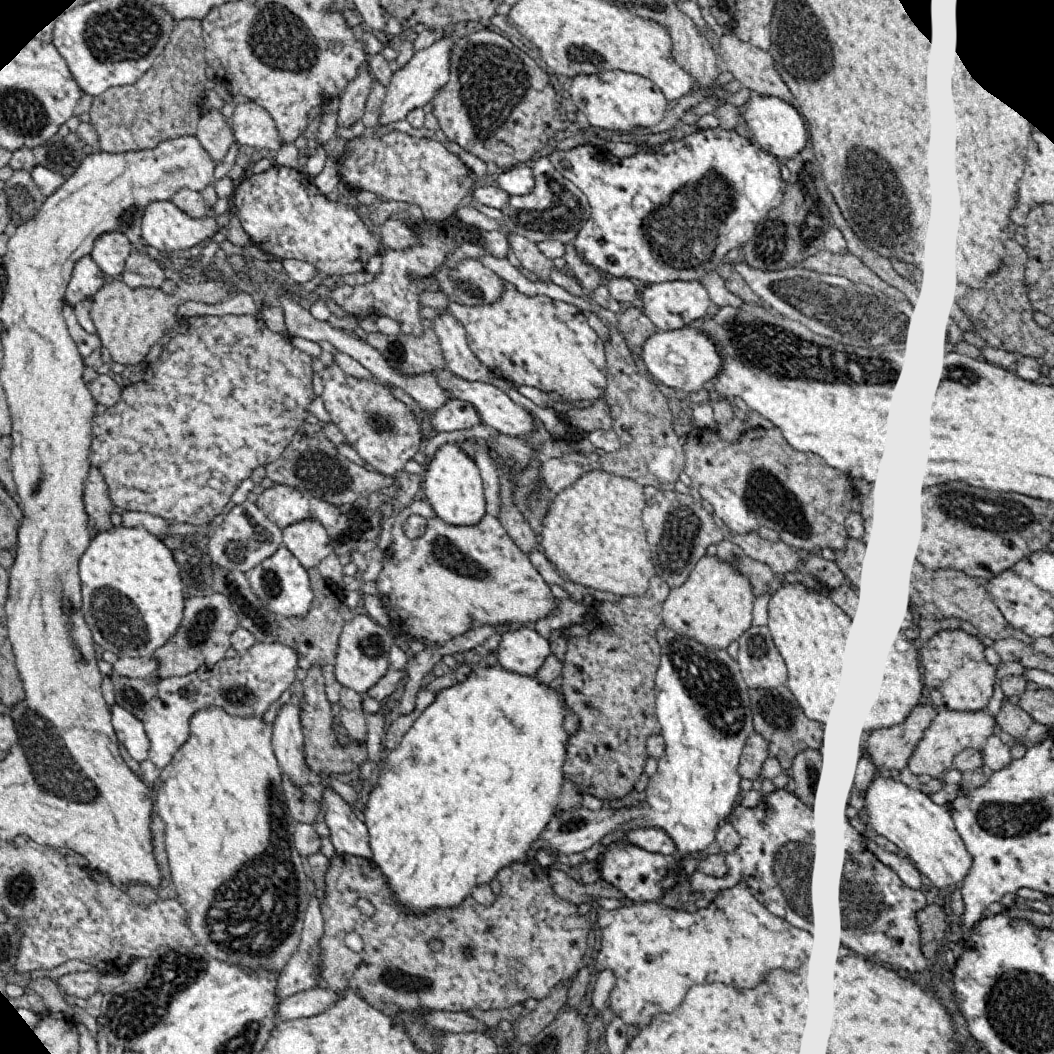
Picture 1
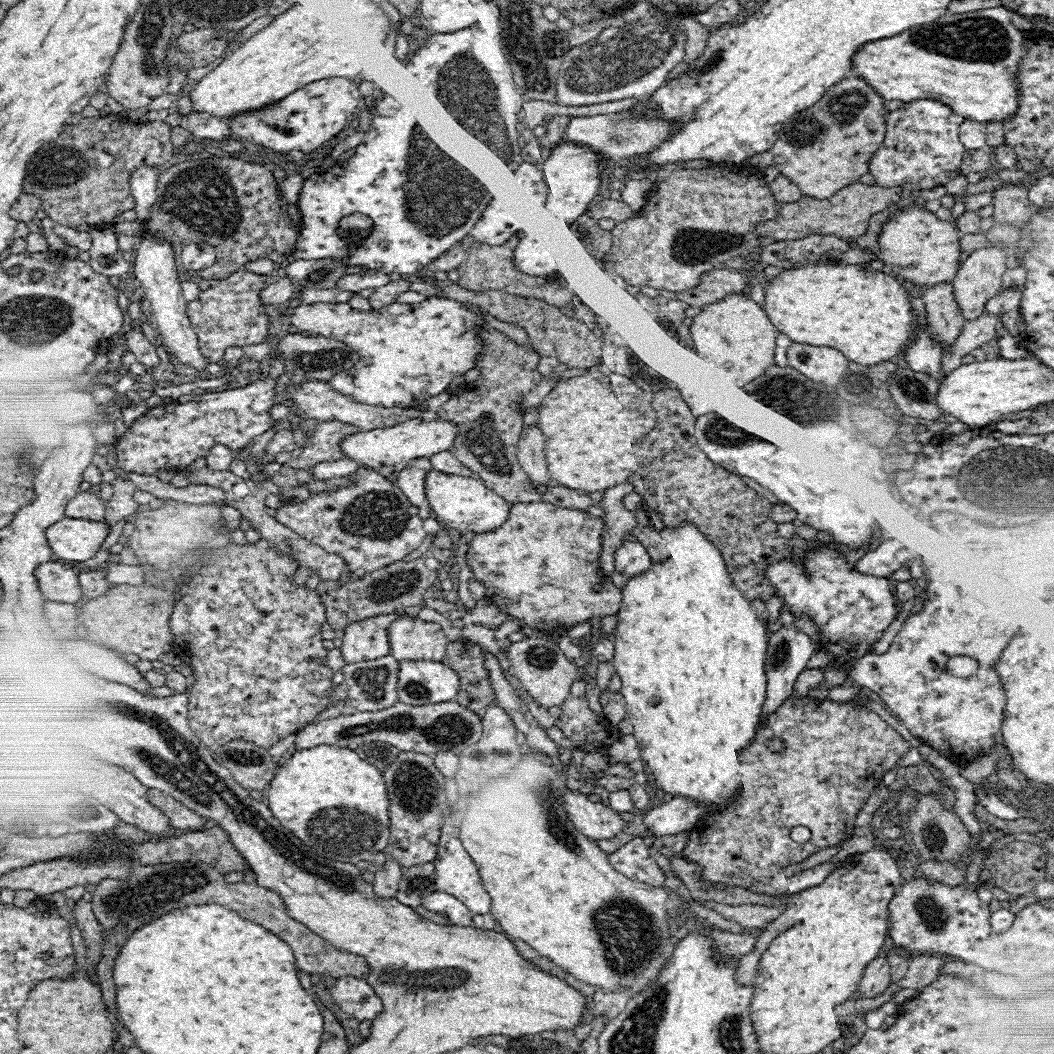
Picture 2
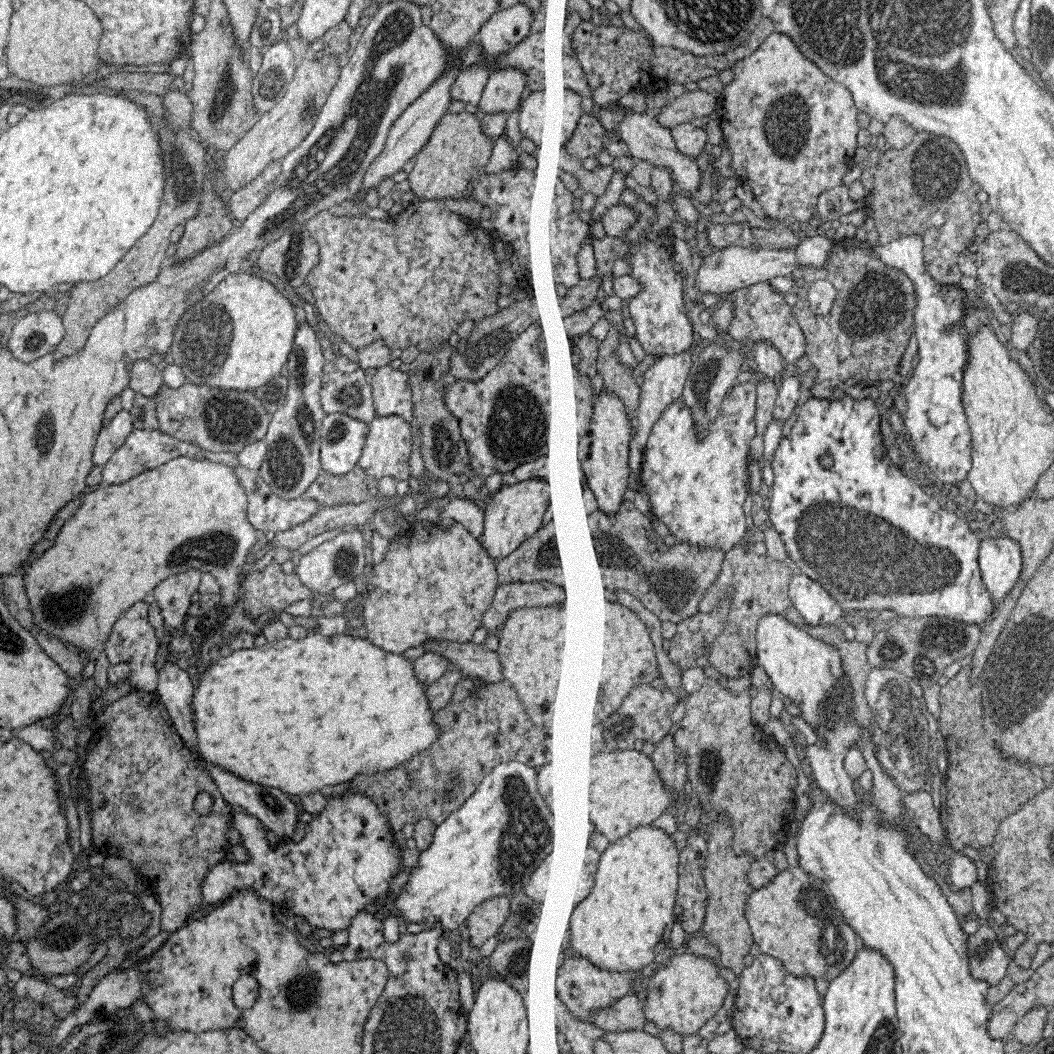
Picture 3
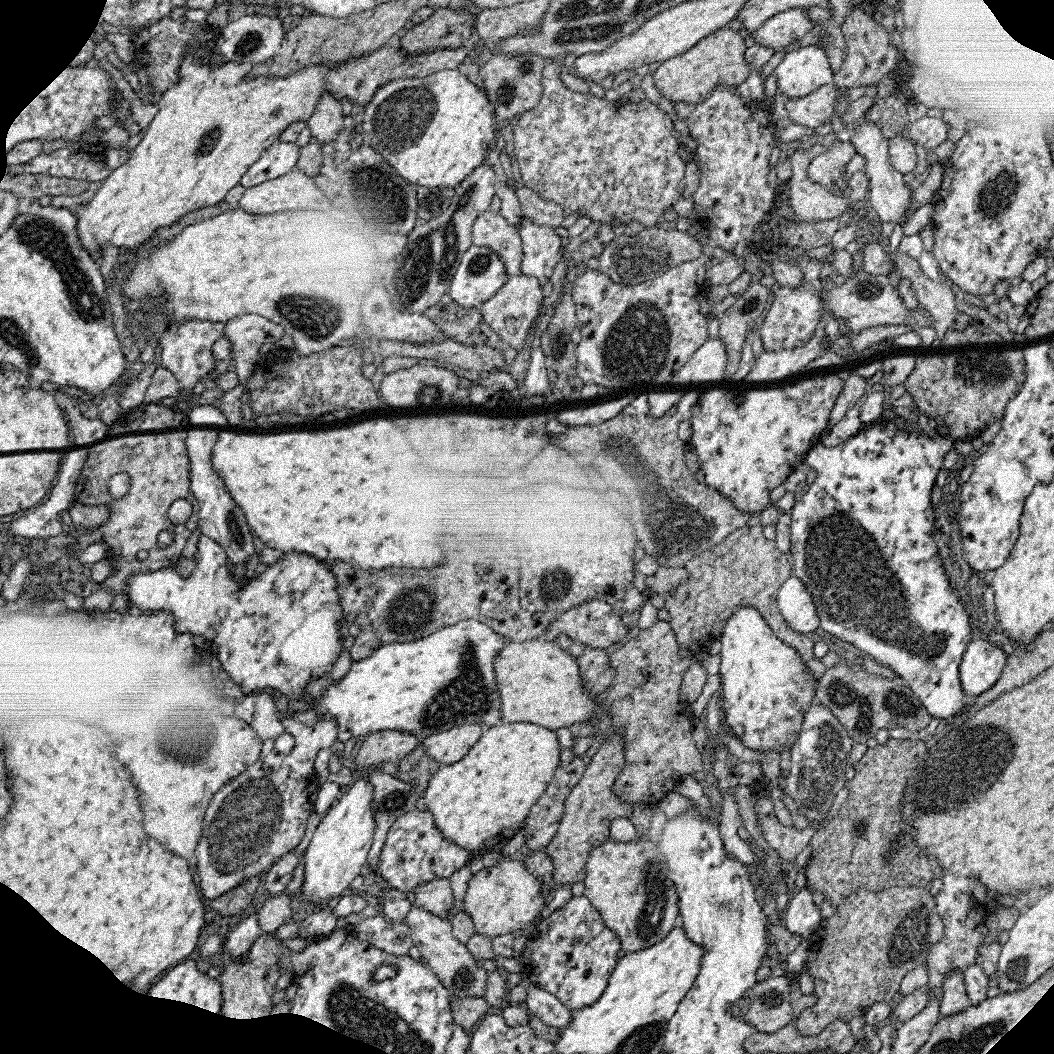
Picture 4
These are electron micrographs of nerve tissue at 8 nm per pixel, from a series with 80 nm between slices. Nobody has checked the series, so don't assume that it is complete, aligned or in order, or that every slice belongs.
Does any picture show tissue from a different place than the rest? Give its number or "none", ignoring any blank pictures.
none

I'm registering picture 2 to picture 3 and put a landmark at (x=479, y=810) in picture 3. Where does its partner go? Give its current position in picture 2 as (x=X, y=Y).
(x=746, y=460)

